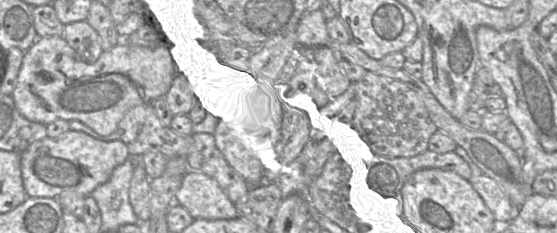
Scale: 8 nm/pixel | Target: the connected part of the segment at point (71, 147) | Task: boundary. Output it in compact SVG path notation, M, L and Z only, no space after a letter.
M69 130L56 137L46 136L20 152L23 186L31 197L57 198L67 191L91 195L94 189L108 181L117 166L133 155L133 147L121 140L101 140L78 130Z

